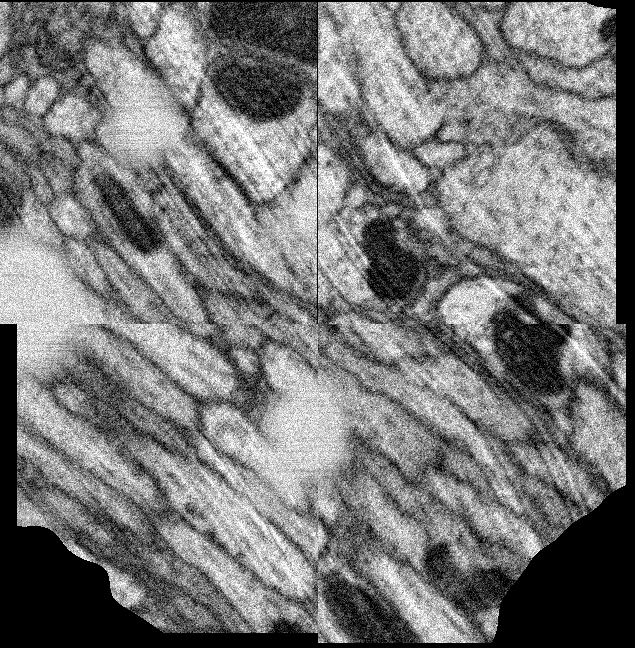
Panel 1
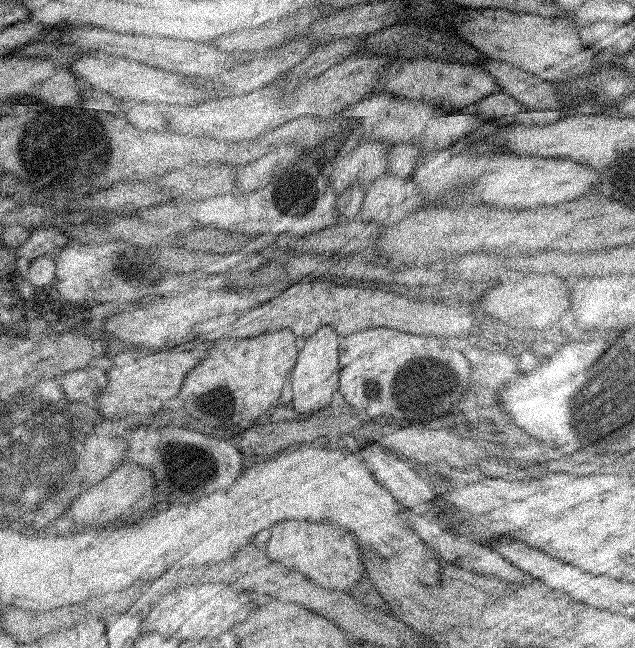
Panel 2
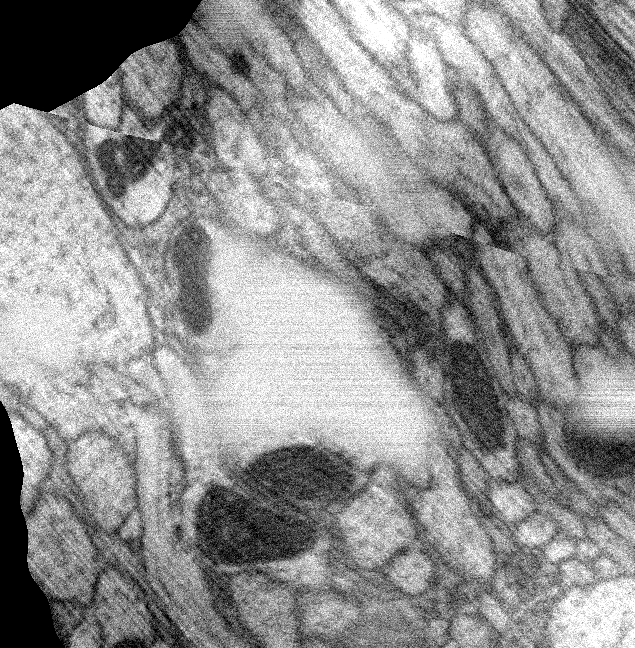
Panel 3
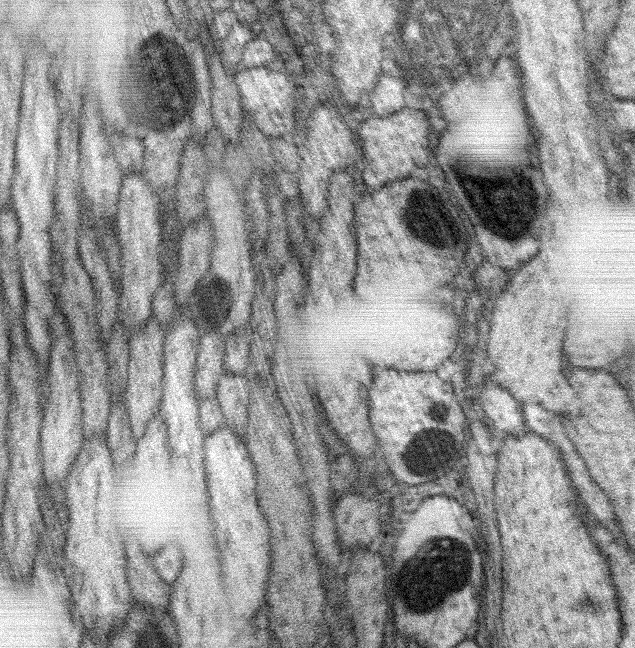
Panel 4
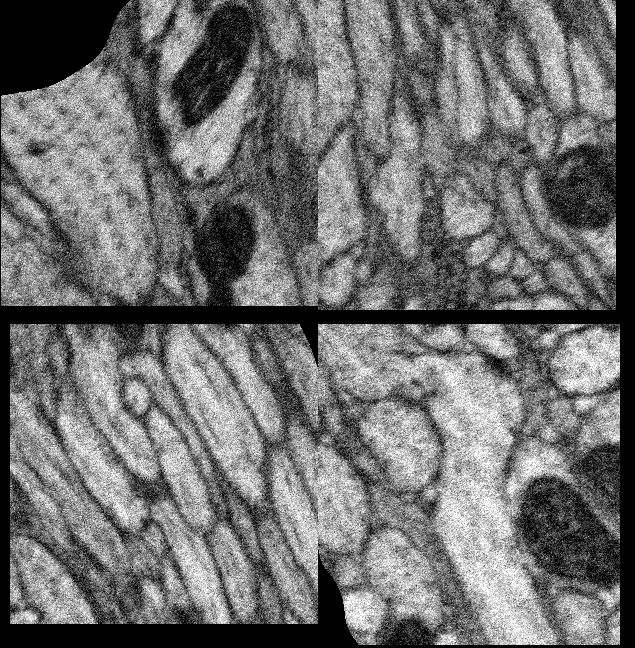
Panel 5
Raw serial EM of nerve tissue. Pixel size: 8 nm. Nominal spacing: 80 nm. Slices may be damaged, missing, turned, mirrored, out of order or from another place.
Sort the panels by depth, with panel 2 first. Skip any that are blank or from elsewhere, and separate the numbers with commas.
2, 4, 5, 1, 3

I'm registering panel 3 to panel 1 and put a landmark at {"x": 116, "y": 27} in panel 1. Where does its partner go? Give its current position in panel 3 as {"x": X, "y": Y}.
{"x": 447, "y": 565}

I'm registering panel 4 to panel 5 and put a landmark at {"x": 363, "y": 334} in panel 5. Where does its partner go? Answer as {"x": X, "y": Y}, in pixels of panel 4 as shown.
{"x": 590, "y": 431}

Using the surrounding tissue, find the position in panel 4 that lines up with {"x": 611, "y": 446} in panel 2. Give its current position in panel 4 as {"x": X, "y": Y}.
{"x": 473, "y": 576}

